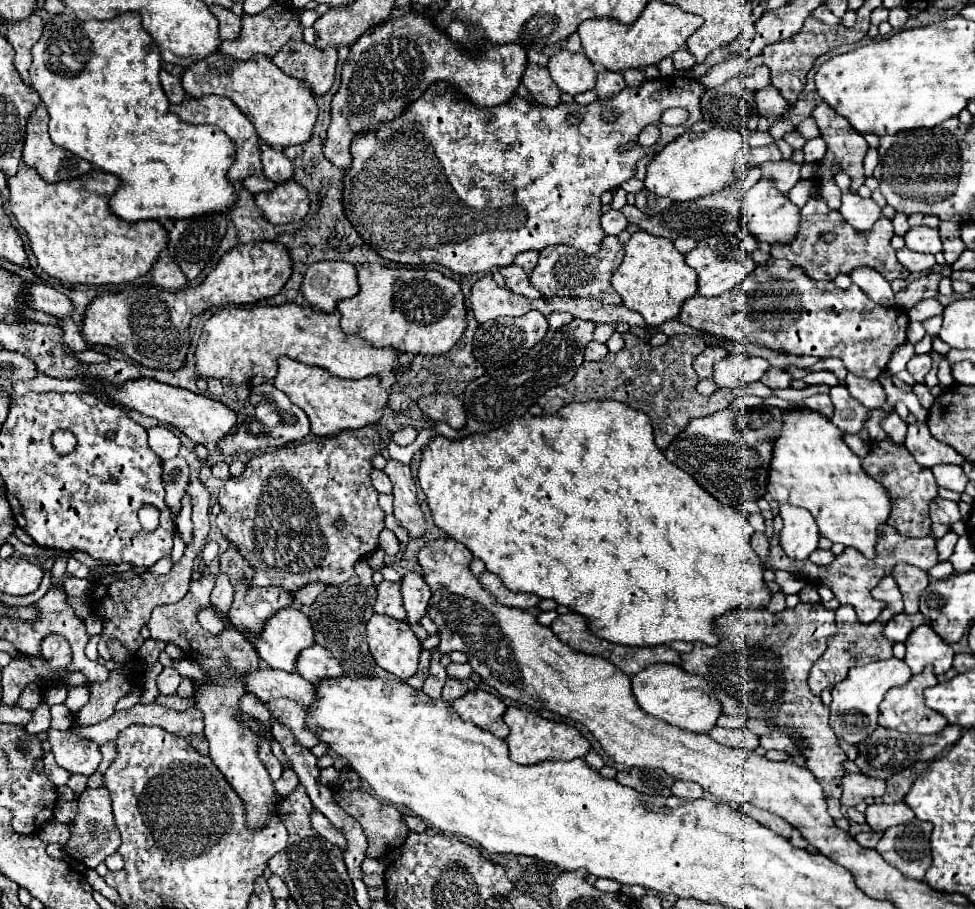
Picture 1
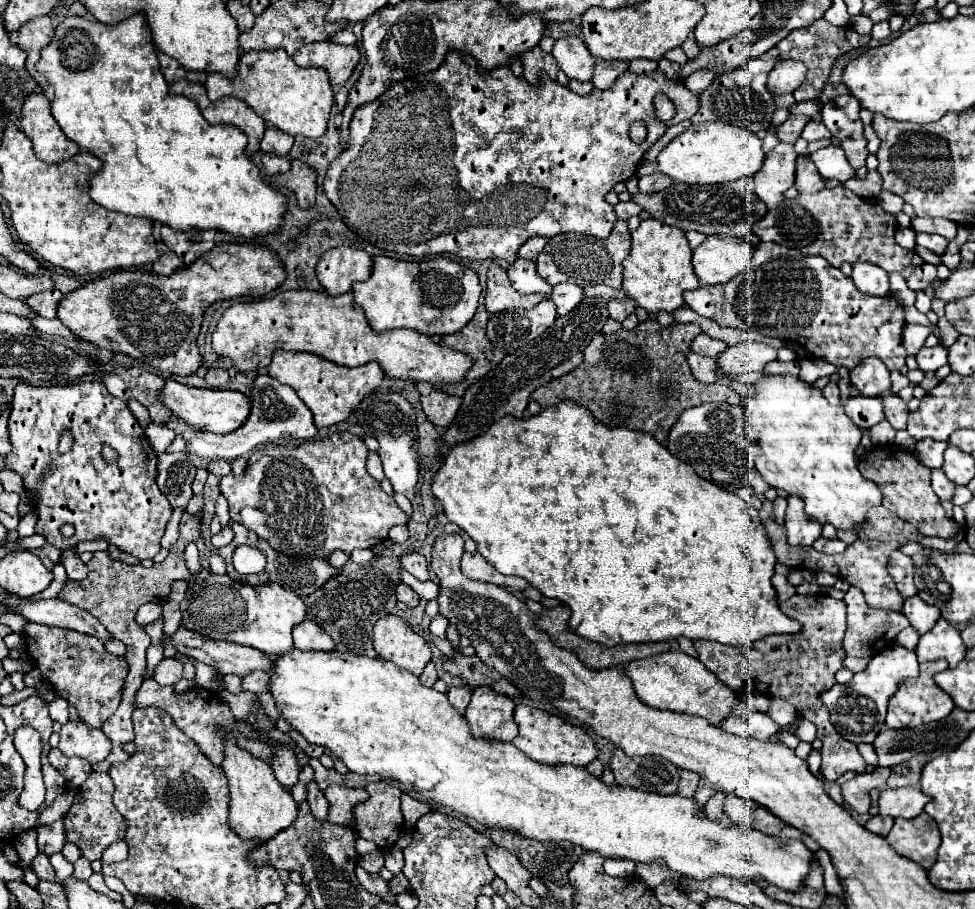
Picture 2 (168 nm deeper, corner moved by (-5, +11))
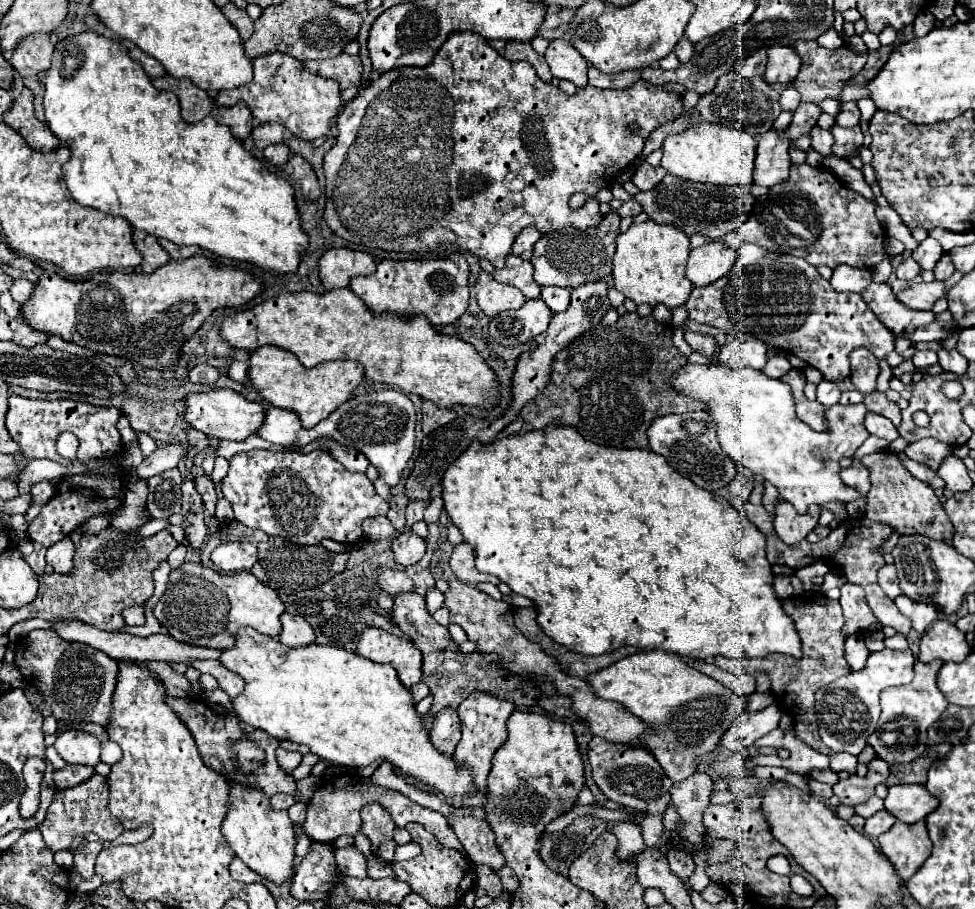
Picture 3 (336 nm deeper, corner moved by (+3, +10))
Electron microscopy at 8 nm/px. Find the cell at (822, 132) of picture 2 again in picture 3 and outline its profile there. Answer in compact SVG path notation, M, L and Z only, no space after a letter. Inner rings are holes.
M813 127L809 135L811 135L811 139L813 139L811 147L813 147L817 153L821 153L821 155L831 155L831 145L833 145L833 135L831 135L831 131L825 131L825 129L821 129L821 127Z

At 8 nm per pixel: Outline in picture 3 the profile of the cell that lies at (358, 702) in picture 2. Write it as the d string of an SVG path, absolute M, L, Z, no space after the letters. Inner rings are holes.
M241 627L235 635L235 643L221 651L221 665L231 673L237 673L243 681L243 693L231 699L235 713L251 727L263 729L277 739L287 739L299 745L307 745L311 753L319 755L327 763L339 763L347 767L367 767L375 759L385 757L391 765L403 773L419 779L421 783L439 789L447 799L465 799L471 789L471 773L457 765L453 759L439 753L429 741L423 719L417 717L413 697L409 689L401 687L397 671L389 665L373 663L357 653L347 653L341 647L315 645L309 647L285 647L275 637L257 633L251 627Z

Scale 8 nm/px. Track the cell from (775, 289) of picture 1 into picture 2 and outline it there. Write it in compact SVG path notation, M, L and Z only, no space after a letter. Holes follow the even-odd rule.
M759 244L753 256L751 268L727 282L725 286L705 286L683 294L685 304L697 314L719 322L721 326L755 330L763 336L799 342L813 356L823 358L835 366L853 368L869 356L877 356L889 370L899 370L905 364L905 348L901 346L901 332L905 326L905 310L893 296L867 296L853 286L851 278L845 278L839 268L829 266L819 256L803 256L799 250L781 244Z

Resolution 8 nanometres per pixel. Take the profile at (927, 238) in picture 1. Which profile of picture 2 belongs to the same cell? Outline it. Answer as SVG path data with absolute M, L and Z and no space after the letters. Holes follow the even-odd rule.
M917 234L917 246L929 248L935 254L943 254L947 248L947 238L939 236L939 234Z

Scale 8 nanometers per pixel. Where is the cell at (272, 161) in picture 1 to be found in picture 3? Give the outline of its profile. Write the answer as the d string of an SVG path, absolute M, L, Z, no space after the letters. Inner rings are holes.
M261 123L255 125L255 129L251 131L251 139L257 149L265 149L269 145L283 143L283 131L285 127L279 123Z

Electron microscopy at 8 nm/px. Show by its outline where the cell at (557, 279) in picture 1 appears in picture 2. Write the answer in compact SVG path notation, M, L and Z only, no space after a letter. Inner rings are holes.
M617 220L613 232L605 240L579 236L575 232L553 236L545 244L535 264L539 276L545 278L551 286L561 282L575 282L581 288L591 284L605 284L615 290L621 290L621 272L623 272L621 262L629 256L629 250L631 250L631 234L627 230L627 222Z

